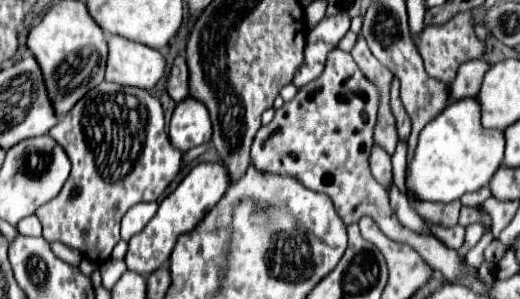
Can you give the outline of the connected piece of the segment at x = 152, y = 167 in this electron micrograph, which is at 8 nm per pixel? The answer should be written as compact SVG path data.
M102 82L98 88L86 92L74 108L62 116L62 120L48 132L68 154L72 162L72 172L62 188L62 192L36 210L44 226L44 238L48 242L62 242L68 248L78 250L88 260L102 264L110 258L112 248L120 242L120 220L126 210L138 202L156 202L170 182L178 176L184 154L174 148L166 136L164 128L164 112L148 90L118 86L114 82Z

